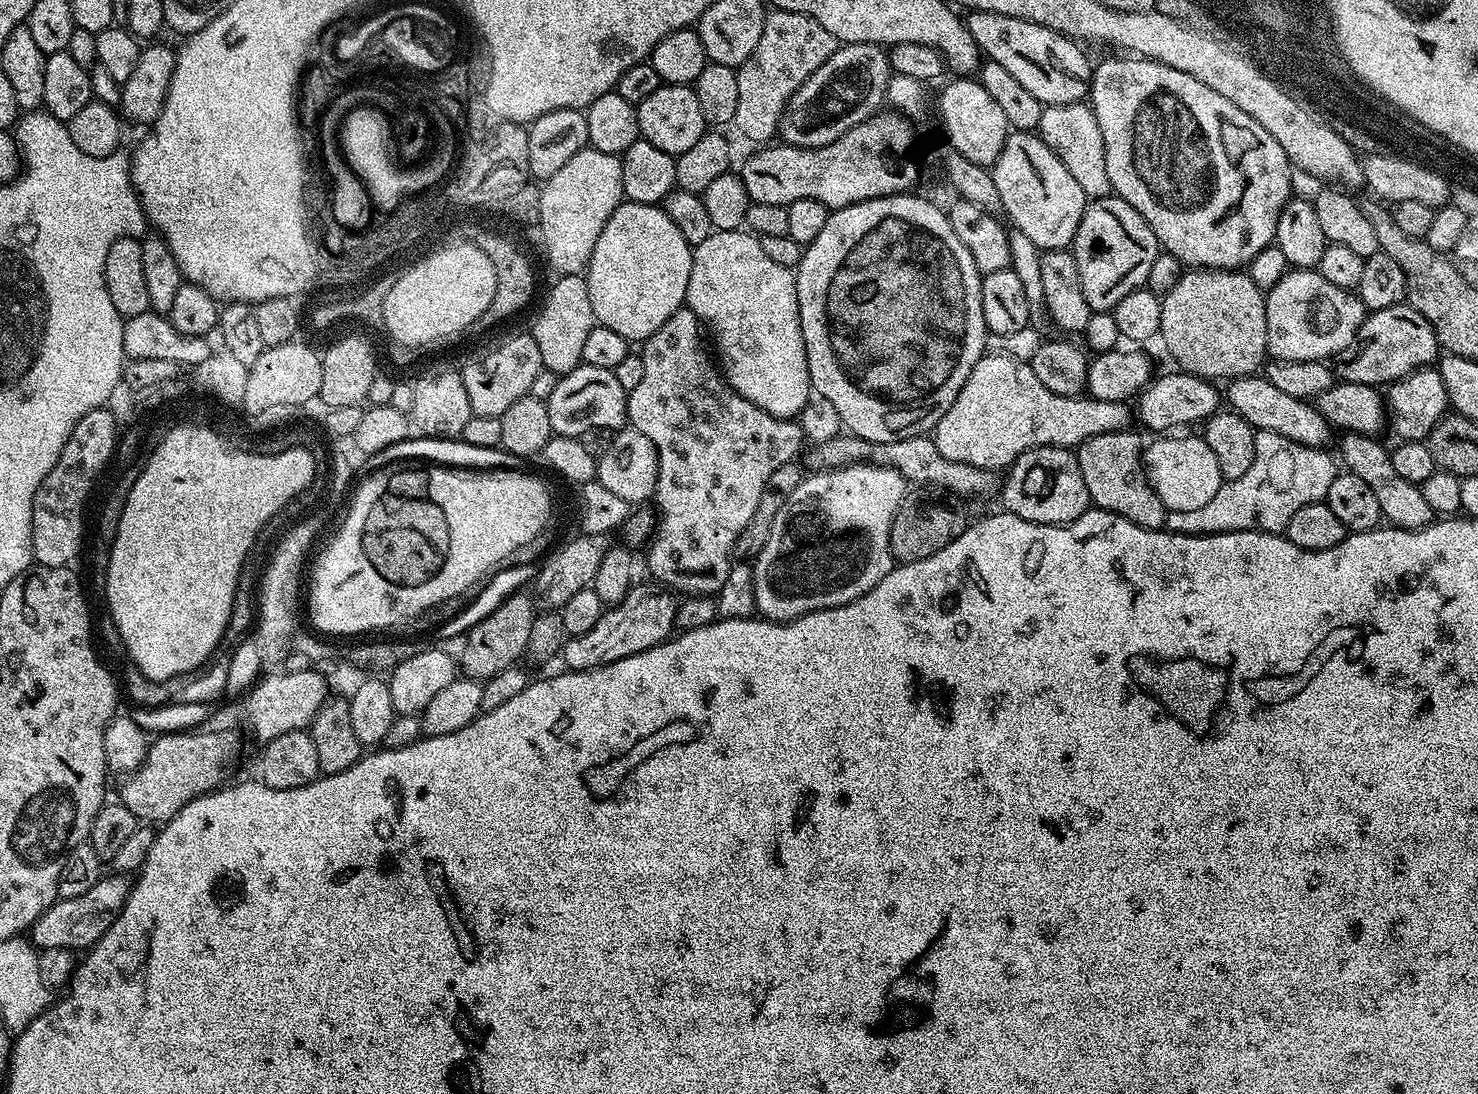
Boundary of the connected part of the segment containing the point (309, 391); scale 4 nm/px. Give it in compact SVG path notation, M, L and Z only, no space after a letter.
M299 339L286 342L282 346L265 348L258 362L248 365L246 394L243 411L252 416L272 412L275 408L296 408L299 404L315 401L322 386L322 356L308 344L300 344Z

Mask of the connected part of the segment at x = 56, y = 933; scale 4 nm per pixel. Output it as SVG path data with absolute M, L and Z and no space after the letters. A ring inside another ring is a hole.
M104 874L101 875L98 882L94 882L94 886L90 886L90 890L86 890L86 894L78 894L78 898L57 899L56 903L51 904L32 924L30 929L32 943L40 950L46 950L45 948L91 949L93 944L100 941L102 934L106 934L106 930L110 930L110 926L114 926L122 906L126 906L126 898L132 892L132 885L133 881L127 875Z

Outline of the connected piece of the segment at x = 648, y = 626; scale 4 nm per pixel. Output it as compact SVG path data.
M633 583L631 590L620 604L611 605L598 618L598 622L586 634L565 639L562 649L563 667L570 672L585 672L622 658L630 658L645 652L669 639L676 628L677 597L669 589L655 583Z

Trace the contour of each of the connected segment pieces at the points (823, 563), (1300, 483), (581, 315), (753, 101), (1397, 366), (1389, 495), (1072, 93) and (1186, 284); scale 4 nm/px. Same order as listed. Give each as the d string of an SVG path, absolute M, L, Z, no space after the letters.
M847 464L844 468L830 468L827 470L816 470L811 473L813 476L805 475L800 485L790 494L790 498L778 510L778 518L774 518L774 526L770 526L770 538L766 538L766 546L762 546L760 553L756 555L752 564L752 593L756 603L756 612L765 620L796 620L799 616L810 614L814 610L826 610L837 608L846 602L854 602L862 598L886 574L890 574L894 567L892 551L890 550L890 526L894 522L894 514L899 510L900 504L906 495L906 481L897 468L887 468L885 464Z
M1257 431L1254 463L1242 478L1224 482L1218 494L1198 510L1168 513L1167 531L1187 536L1209 536L1219 532L1279 532L1302 506L1327 501L1330 482L1338 474L1333 453L1311 448L1282 434Z
M564 274L560 281L548 292L540 313L530 328L534 342L538 342L538 350L542 353L542 362L557 377L565 376L570 370L579 368L582 363L582 349L590 330L595 326L596 315L590 306L590 290L588 281L580 274Z
M772 10L764 17L762 38L754 46L754 54L736 69L738 78L738 110L734 110L734 128L737 128L756 146L763 145L771 136L777 135L780 126L780 115L786 102L834 54L838 42L826 26L822 26L812 16L797 12Z
M1405 302L1386 306L1386 310L1368 312L1354 342L1335 356L1334 372L1345 384L1387 386L1420 368L1435 365L1440 351L1430 322Z
M1345 432L1339 437L1340 440L1340 456L1338 452L1338 460L1347 471L1353 472L1358 478L1362 478L1362 482L1366 482L1366 486L1370 486L1374 498L1378 498L1378 506L1380 507L1381 517L1393 528L1424 528L1433 523L1434 513L1430 510L1430 505L1426 503L1426 498L1422 498L1419 484L1411 484L1406 482L1406 478L1402 478L1394 471L1394 462L1392 461L1392 453L1386 447L1383 448L1379 444L1376 436L1367 436L1366 434L1358 434L1357 432Z
M969 11L966 16L966 23L981 53L987 59L1006 66L1009 74L1030 94L1034 94L1034 98L1038 98L1041 104L1045 106L1050 104L1079 104L1089 95L1092 86L1093 65L1088 64L1088 56L1080 49L1083 47L1077 41L1060 32L1050 30L1046 26L1038 26L1029 20L1010 18L1006 14Z
M1197 268L1181 275L1180 281L1163 293L1162 322L1158 333L1164 339L1164 348L1176 359L1175 367L1203 380L1227 382L1243 376L1255 376L1265 367L1268 356L1266 342L1265 293L1248 277L1244 270Z

